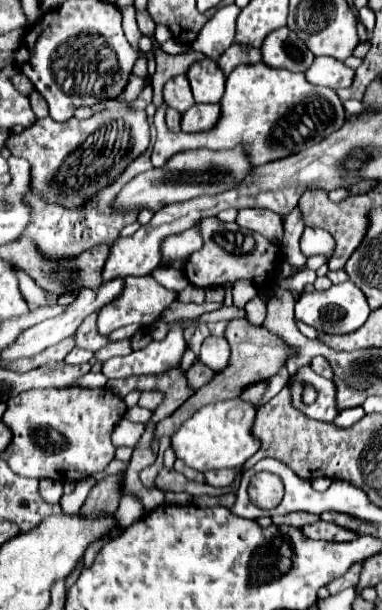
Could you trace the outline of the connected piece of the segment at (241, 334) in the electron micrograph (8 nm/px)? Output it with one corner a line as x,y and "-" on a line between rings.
233,319
229,321
229,327
225,331
225,337
231,345
231,357
229,357
229,365
225,371
221,371
219,375
213,377
213,381
209,381
205,387
201,387
197,393
193,393
193,397
189,397
181,409
177,409
173,415
165,417
163,421
159,421
155,425
155,435
151,441
151,451
157,455
159,449
159,439
163,435
173,435
197,409
209,405
209,403
219,403
219,401
227,401
227,399
235,399
241,389
245,385
251,385
253,381
261,381
261,379
269,379
273,377
277,371
281,371
289,357
295,353
295,349
289,349
289,345
285,345
283,337
277,333
271,333
267,327
263,325
255,325
249,319

